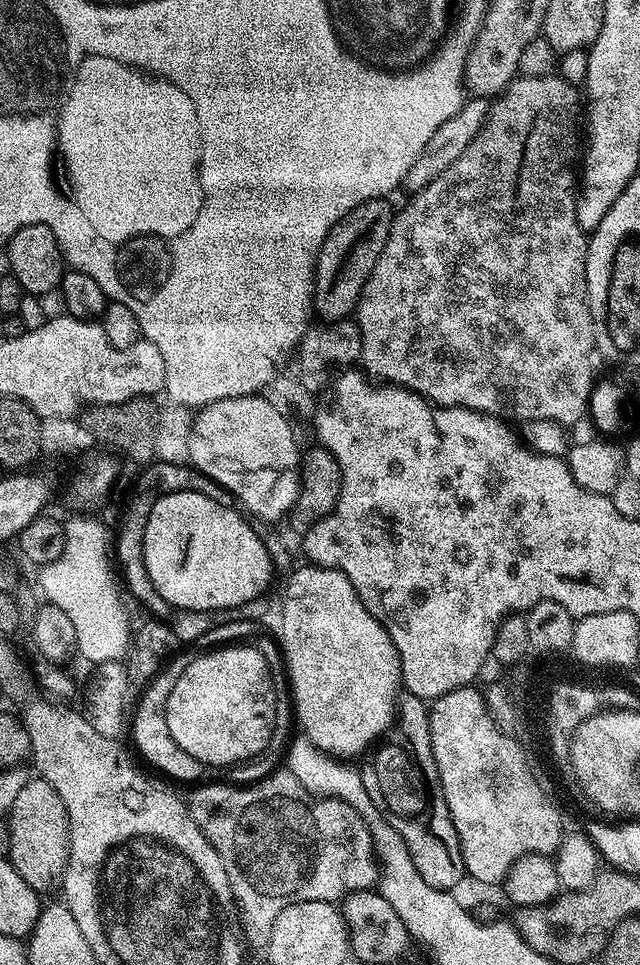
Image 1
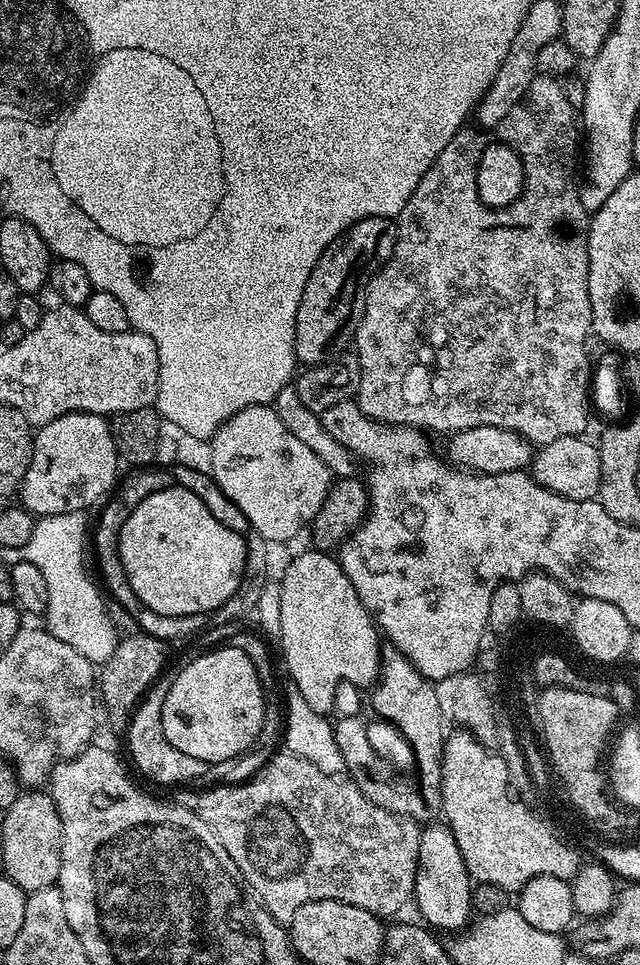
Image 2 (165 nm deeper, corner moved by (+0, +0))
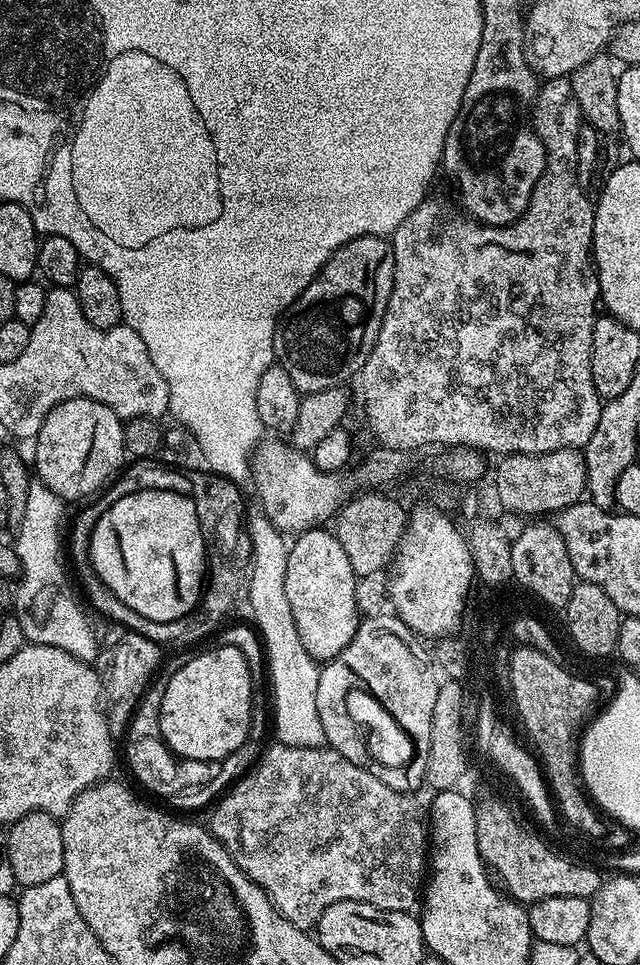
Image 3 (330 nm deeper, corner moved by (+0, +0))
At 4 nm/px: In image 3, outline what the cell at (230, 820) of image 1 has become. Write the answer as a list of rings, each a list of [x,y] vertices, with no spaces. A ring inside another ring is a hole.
[[[279,742],[273,745],[273,748],[265,747],[261,751],[260,759],[248,769],[247,774],[241,776],[219,797],[218,803],[211,809],[213,812],[210,831],[234,858],[234,862],[270,897],[272,905],[280,915],[286,917],[294,926],[305,930],[315,929],[321,914],[339,900],[361,900],[387,912],[411,913],[415,904],[417,907],[418,897],[422,892],[422,881],[426,876],[426,845],[430,840],[426,831],[426,812],[425,809],[424,812],[420,809],[417,797],[408,792],[394,790],[386,786],[386,782],[378,782],[374,774],[370,774],[365,768],[354,766],[354,762],[346,762],[346,758],[342,758],[342,754],[338,754],[333,748],[303,748]]]

